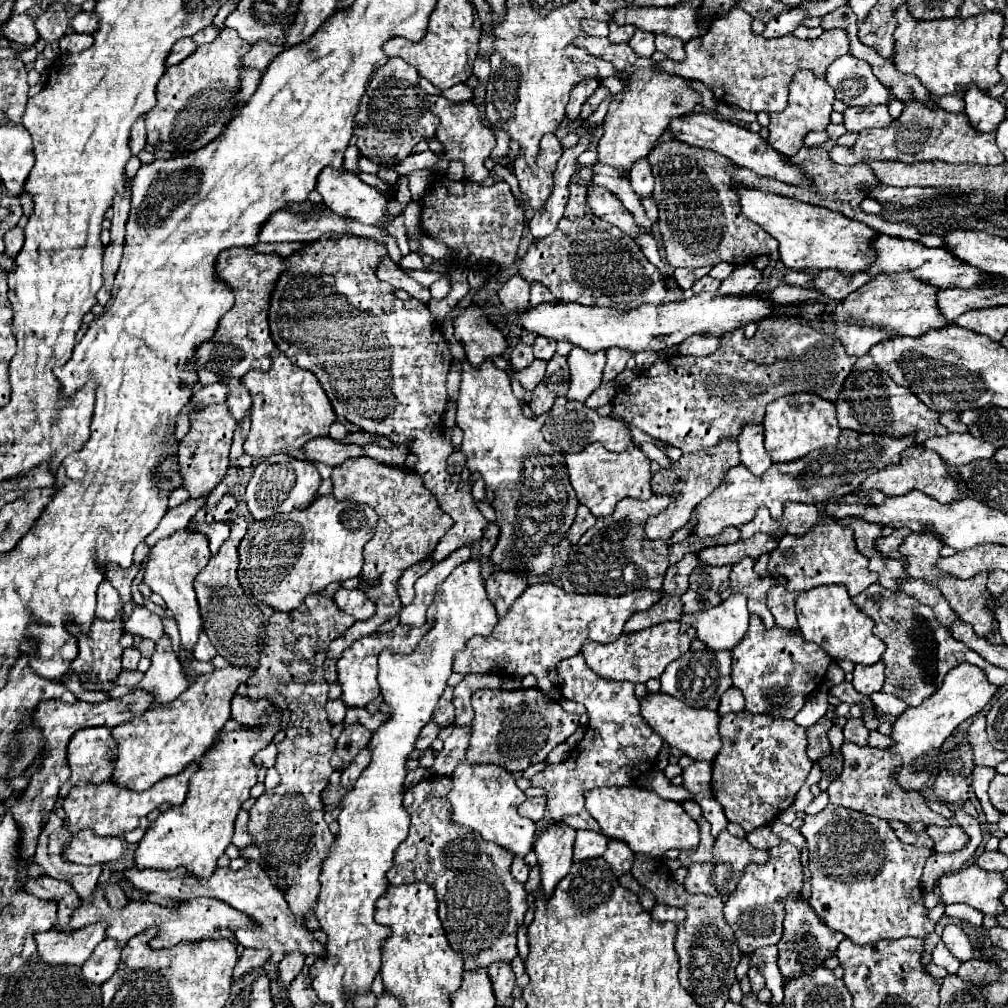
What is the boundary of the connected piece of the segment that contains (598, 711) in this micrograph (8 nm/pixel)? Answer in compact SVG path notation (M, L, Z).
M575 654L557 664L557 674L561 676L561 694L567 700L585 704L589 714L589 726L583 740L571 752L565 762L549 764L543 772L531 778L533 786L547 790L547 808L555 822L561 822L565 814L577 814L583 810L583 792L597 786L631 786L653 768L657 758L657 748L663 746L659 734L643 722L639 712L639 700L633 694L631 682L615 682L595 674L583 654Z

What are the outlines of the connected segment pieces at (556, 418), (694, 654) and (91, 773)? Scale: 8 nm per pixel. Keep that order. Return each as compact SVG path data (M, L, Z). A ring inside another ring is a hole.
M567 402L565 406L553 406L549 418L543 424L543 436L547 442L551 442L553 450L557 450L559 454L579 452L581 448L593 442L601 442L611 452L623 452L625 446L631 442L629 428L623 422L609 416L597 416L597 412L585 406L583 402Z
M689 650L667 666L661 676L661 692L683 700L691 708L717 710L721 694L731 688L731 652L727 650Z
M109 728L81 730L71 738L67 760L71 766L71 778L61 786L59 796L67 798L71 788L79 780L103 782L113 774L113 762L117 756L117 742Z

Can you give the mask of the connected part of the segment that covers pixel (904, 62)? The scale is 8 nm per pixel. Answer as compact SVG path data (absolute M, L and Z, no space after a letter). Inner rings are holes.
M905 4L895 12L899 28L895 30L895 56L893 64L905 74L913 74L935 96L957 94L963 96L973 82L981 90L1001 82L997 70L1001 48L1001 30L1005 26L1001 12L983 12L971 18L945 18L945 20L915 20Z

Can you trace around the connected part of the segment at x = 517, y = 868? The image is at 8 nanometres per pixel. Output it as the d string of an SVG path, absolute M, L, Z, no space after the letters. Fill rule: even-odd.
M515 858L513 860L513 866L511 866L511 874L519 880L519 882L527 882L527 876L529 876L529 866L525 864L523 858Z

